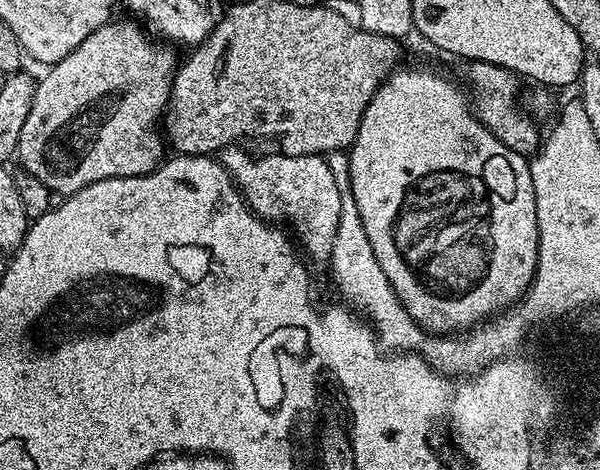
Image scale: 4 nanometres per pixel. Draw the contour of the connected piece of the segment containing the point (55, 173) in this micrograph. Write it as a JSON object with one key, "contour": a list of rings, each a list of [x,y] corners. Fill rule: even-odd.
{"contour":[[[112,20],[106,26],[97,28],[97,32],[93,32],[88,36],[76,50],[69,52],[69,56],[65,56],[61,61],[54,63],[48,69],[51,71],[43,79],[40,77],[36,81],[33,104],[29,108],[29,116],[25,116],[25,125],[21,128],[17,162],[23,165],[20,167],[26,173],[37,176],[37,180],[41,180],[41,184],[45,184],[45,188],[49,188],[52,195],[70,196],[76,194],[81,188],[85,188],[89,184],[97,184],[106,178],[128,178],[129,176],[150,174],[151,171],[159,167],[160,162],[164,161],[163,146],[165,150],[165,138],[157,127],[160,125],[167,109],[167,102],[171,99],[171,89],[175,84],[177,61],[175,62],[175,54],[171,51],[174,49],[170,45],[149,36],[148,31],[138,21],[130,21],[118,22],[118,20]]]}

